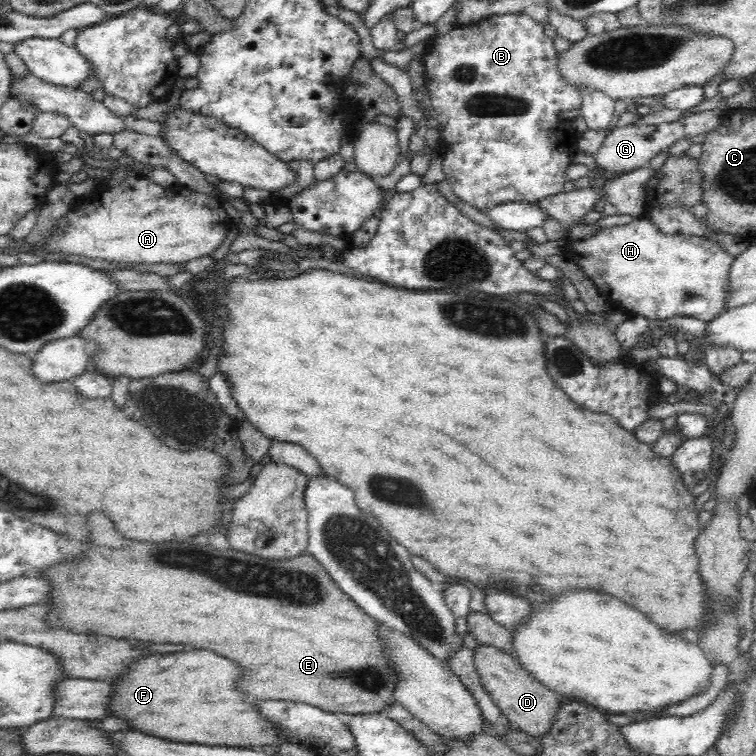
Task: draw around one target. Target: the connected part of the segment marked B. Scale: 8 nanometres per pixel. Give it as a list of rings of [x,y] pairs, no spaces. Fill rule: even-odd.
[[[506,13],[505,15],[493,14],[489,17],[480,19],[470,26],[456,26],[456,30],[451,29],[448,33],[443,33],[427,45],[426,52],[422,55],[425,71],[425,87],[430,96],[430,104],[433,114],[439,122],[441,139],[438,145],[438,153],[442,159],[441,169],[444,173],[444,182],[451,186],[452,191],[458,199],[464,200],[467,204],[486,211],[489,208],[497,207],[498,204],[508,204],[514,202],[535,204],[538,200],[546,199],[550,196],[560,194],[564,183],[567,182],[566,170],[570,166],[570,155],[577,150],[577,140],[572,120],[558,118],[556,114],[560,110],[574,110],[582,106],[582,93],[577,88],[570,86],[568,80],[560,75],[557,68],[556,49],[552,44],[534,44],[534,19],[530,16],[518,13]]]

